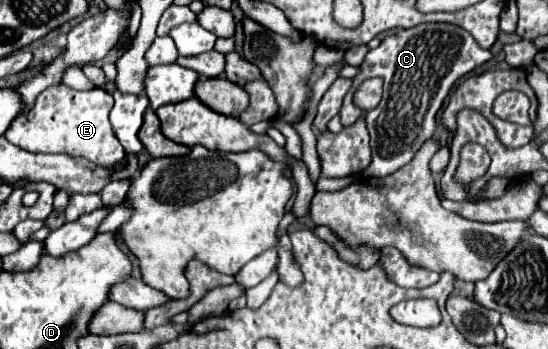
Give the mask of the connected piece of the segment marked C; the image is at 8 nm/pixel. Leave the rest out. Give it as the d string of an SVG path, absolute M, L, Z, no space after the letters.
M418 24L386 36L378 48L370 50L364 64L360 64L360 72L352 78L352 86L346 92L340 110L342 126L354 124L362 116L362 110L352 104L356 86L364 78L372 76L384 80L384 98L368 116L368 130L372 138L380 140L380 158L372 158L370 166L360 172L360 178L384 178L408 164L414 152L436 132L438 112L458 78L466 76L490 58L490 50L480 48L464 28L454 24Z

